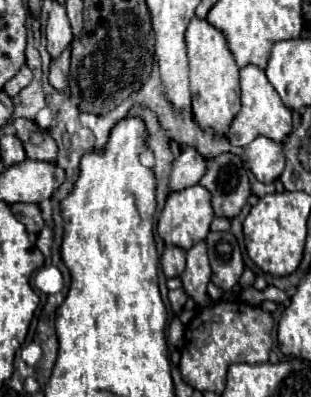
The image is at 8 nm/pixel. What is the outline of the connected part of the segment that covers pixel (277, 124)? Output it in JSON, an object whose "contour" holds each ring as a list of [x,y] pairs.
{"contour":[[[252,64],[244,66],[240,70],[240,90],[242,90],[242,94],[240,94],[242,108],[240,108],[238,116],[234,118],[234,122],[230,124],[230,130],[226,134],[230,144],[234,144],[234,146],[248,146],[258,136],[266,136],[270,140],[282,142],[292,130],[292,114],[282,104],[278,92],[268,82],[264,70],[260,70],[258,66],[252,66]]]}

